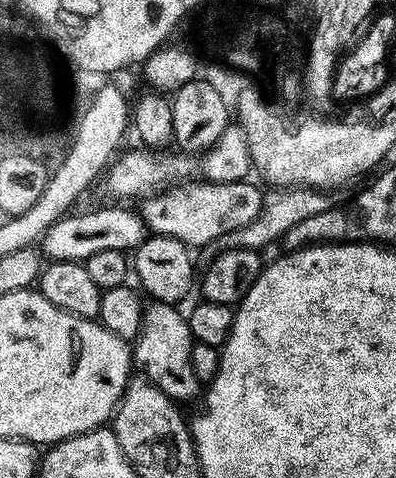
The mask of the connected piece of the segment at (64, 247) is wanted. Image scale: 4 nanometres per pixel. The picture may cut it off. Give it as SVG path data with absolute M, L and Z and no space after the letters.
M112 205L116 207L96 207L93 211L84 211L81 215L69 213L60 219L54 225L50 225L50 229L44 235L42 240L42 251L49 260L57 259L75 259L83 261L89 259L92 254L98 253L101 249L118 249L125 253L135 252L136 248L144 242L146 238L146 228L144 220L140 218L135 210L132 211L128 205Z

